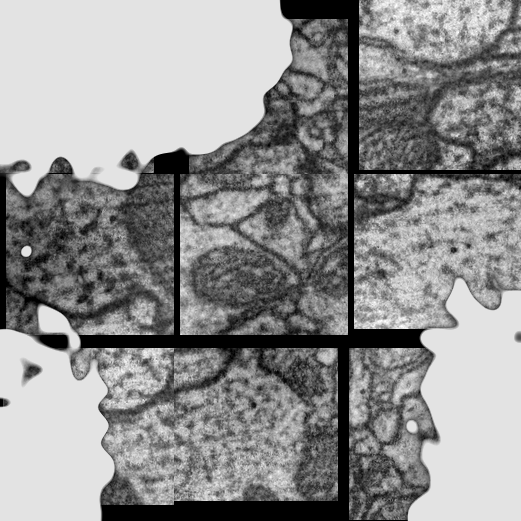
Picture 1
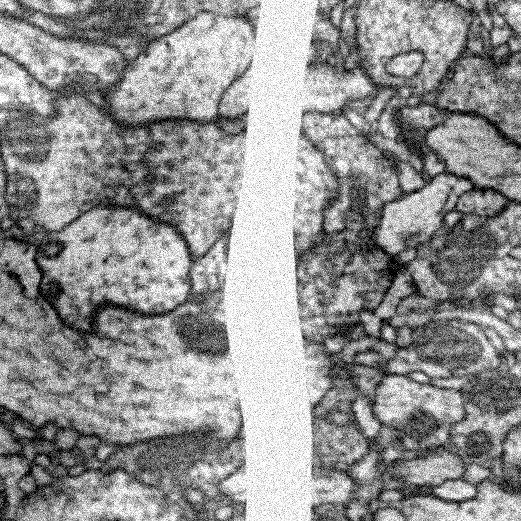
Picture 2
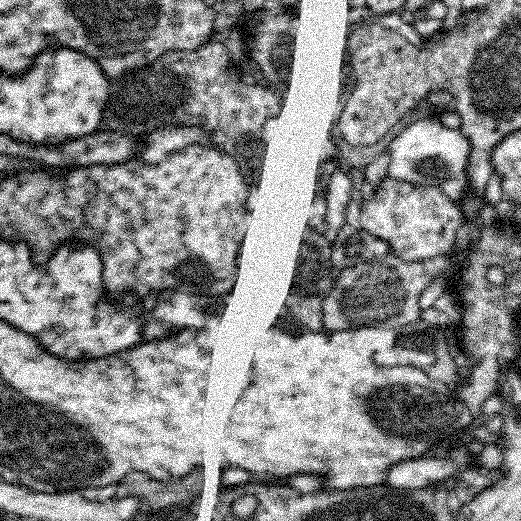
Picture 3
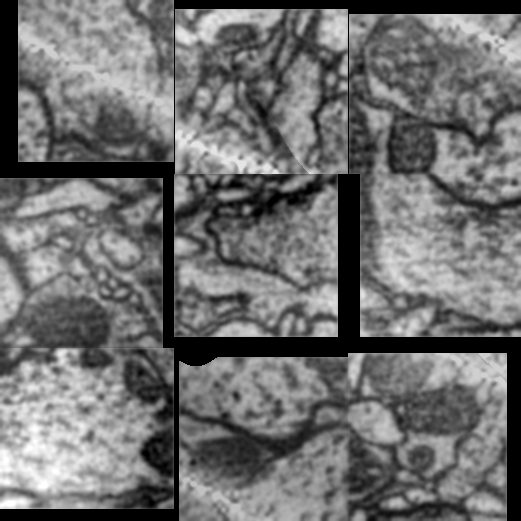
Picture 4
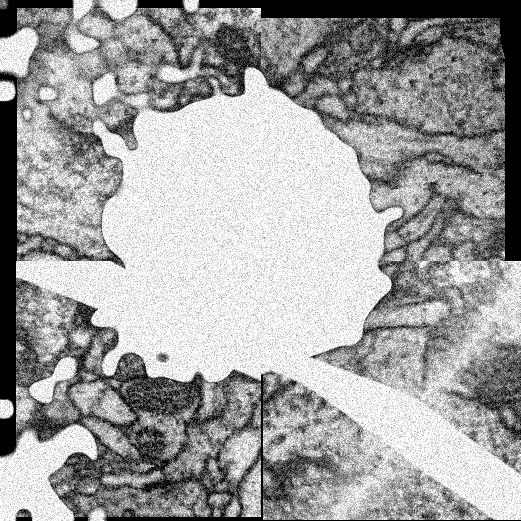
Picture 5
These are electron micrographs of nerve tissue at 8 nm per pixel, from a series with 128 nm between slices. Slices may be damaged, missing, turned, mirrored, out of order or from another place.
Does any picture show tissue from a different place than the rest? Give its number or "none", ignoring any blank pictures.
none

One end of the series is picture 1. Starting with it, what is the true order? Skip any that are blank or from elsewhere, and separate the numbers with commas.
1, 3, 4, 5, 2

